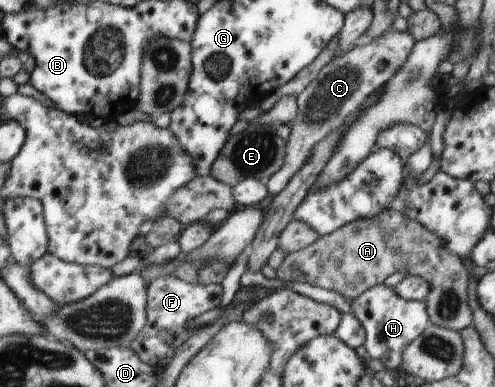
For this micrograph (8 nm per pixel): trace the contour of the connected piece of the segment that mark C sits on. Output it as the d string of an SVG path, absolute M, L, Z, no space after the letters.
M387 31L375 37L369 44L355 45L345 55L337 55L327 62L319 71L319 75L296 96L297 115L291 121L291 135L285 141L285 161L266 183L269 198L289 185L293 177L301 171L301 167L307 163L311 151L319 145L321 139L337 131L345 123L345 119L359 109L365 99L401 69L415 43L408 31Z

